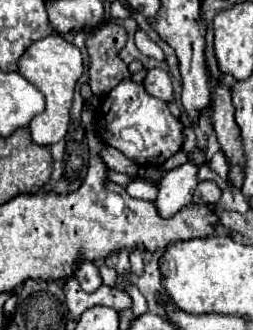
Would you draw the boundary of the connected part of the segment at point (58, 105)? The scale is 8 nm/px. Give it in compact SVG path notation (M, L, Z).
M53 33L49 37L43 37L39 41L35 41L19 59L17 63L17 71L31 81L47 99L47 107L43 113L39 113L31 123L29 123L29 131L31 131L31 139L33 143L39 145L55 145L57 141L61 141L67 135L67 121L71 123L71 103L73 103L73 91L75 91L75 83L79 79L79 75L83 73L83 57L81 51L71 45L65 37L61 37L59 33Z

